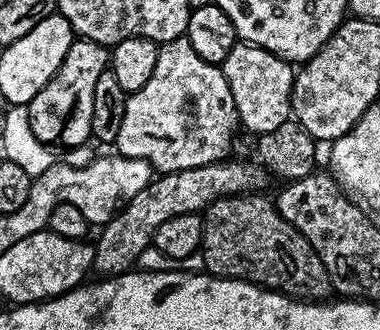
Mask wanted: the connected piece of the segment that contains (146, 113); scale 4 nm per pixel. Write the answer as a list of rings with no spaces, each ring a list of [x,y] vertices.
[[[183,36],[164,42],[158,48],[151,79],[147,79],[139,91],[128,94],[115,148],[120,156],[148,161],[149,166],[158,174],[166,174],[225,161],[230,156],[229,148],[233,145],[237,129],[237,108],[235,99],[231,99],[231,87],[227,87],[227,79],[218,66],[199,59],[188,36]]]

